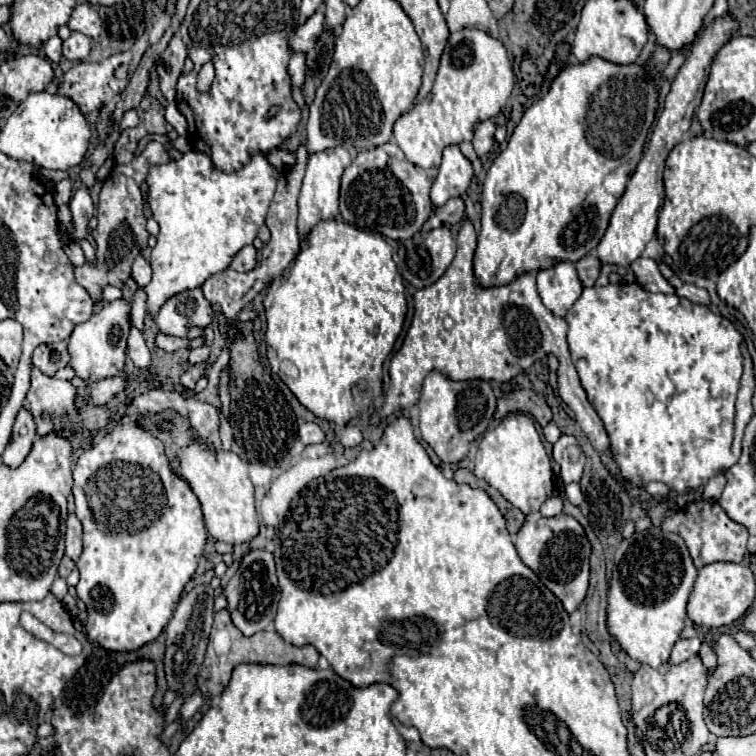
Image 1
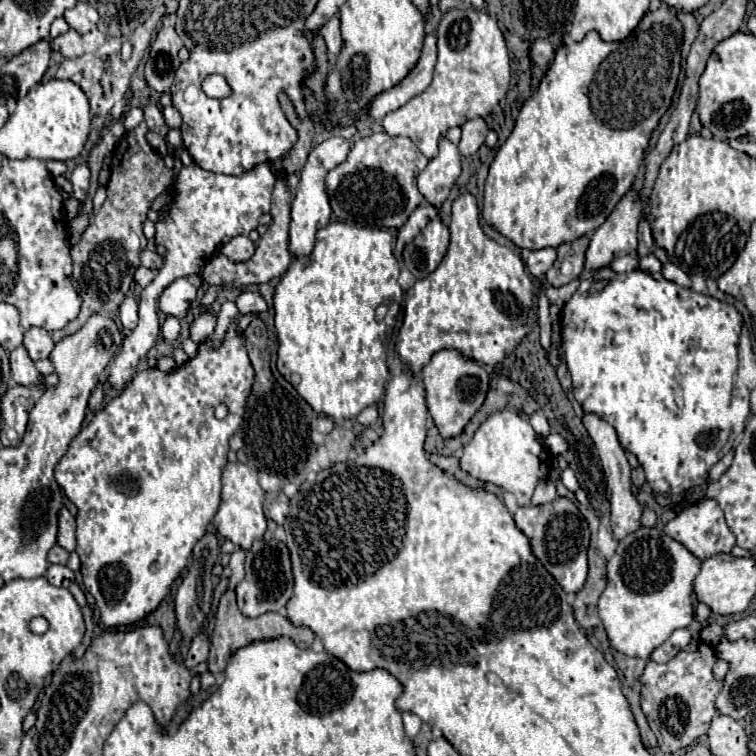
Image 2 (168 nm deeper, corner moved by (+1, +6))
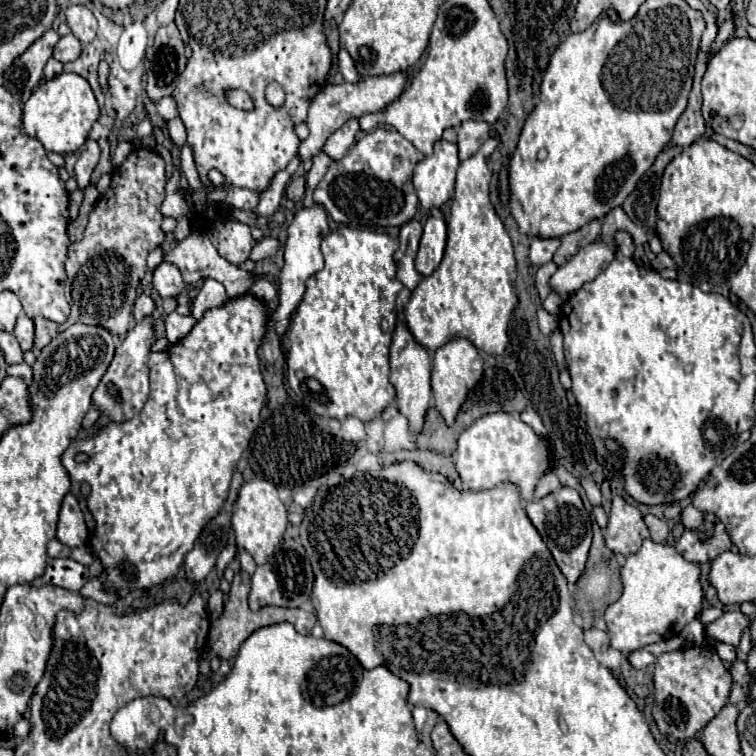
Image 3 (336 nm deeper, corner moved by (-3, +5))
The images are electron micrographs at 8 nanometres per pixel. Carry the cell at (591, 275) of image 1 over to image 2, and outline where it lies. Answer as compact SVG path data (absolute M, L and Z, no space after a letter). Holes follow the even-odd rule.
M582 236L582 238L578 238L578 240L574 240L570 244L570 248L568 248L568 252L564 256L558 256L554 266L546 274L546 280L552 286L564 286L564 284L576 280L582 274L588 242L590 240L586 236Z

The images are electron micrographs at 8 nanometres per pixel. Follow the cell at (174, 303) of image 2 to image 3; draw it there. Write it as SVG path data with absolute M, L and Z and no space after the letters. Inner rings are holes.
M162 261L154 269L152 285L160 293L160 297L178 297L178 295L186 293L186 285L182 281L180 271L176 269L176 265L172 265L168 261Z

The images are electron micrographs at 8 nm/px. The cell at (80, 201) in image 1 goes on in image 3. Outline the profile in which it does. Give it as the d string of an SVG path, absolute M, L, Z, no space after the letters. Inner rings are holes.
M88 139L86 145L80 151L80 157L76 161L76 181L80 189L86 189L90 183L90 175L100 159L100 145L94 139Z

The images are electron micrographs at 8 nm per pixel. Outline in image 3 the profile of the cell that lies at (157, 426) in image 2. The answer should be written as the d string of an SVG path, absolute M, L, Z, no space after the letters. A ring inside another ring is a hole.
M244 293L244 295L236 297L236 299L228 299L224 305L220 305L216 309L208 309L208 313L204 313L204 317L200 321L196 321L196 325L192 327L192 331L188 335L184 335L180 341L168 345L166 351L150 353L150 359L148 359L148 367L150 367L150 399L146 401L144 409L134 419L130 419L130 421L126 421L122 425L108 423L96 435L72 441L70 447L66 449L66 453L62 455L62 465L70 473L70 481L72 481L70 493L82 493L80 491L82 483L90 485L90 495L86 497L86 505L88 505L90 513L96 519L96 529L90 535L88 547L102 561L102 565L104 565L104 569L108 573L108 581L110 581L110 585L114 589L120 589L120 587L138 589L138 585L140 587L150 587L150 585L162 583L168 577L174 577L176 571L180 569L186 553L192 549L196 537L204 529L204 525L224 507L224 501L226 501L228 491L230 491L232 473L234 473L244 449L248 447L252 433L256 431L256 427L260 423L260 409L262 409L264 399L266 399L266 383L264 383L262 371L260 371L258 347L260 347L260 343L262 343L262 339L266 335L268 319L270 319L270 311L268 311L266 303L262 299L250 295L250 293Z

